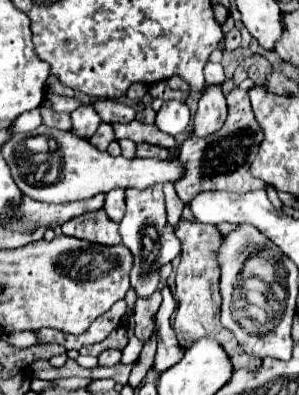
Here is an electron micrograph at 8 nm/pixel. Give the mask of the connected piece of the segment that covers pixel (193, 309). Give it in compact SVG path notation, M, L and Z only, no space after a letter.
M179 221L175 227L175 235L181 241L181 261L177 267L177 313L175 313L175 323L173 331L177 335L177 341L183 349L191 347L195 341L203 337L211 337L223 345L225 353L231 355L231 365L233 371L239 369L251 369L255 371L261 365L261 359L249 357L243 353L243 349L237 345L233 333L229 333L221 323L219 323L219 269L215 261L215 251L221 245L221 233L213 225L203 225L199 221Z

